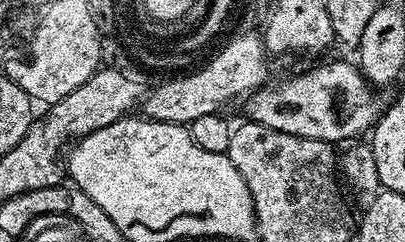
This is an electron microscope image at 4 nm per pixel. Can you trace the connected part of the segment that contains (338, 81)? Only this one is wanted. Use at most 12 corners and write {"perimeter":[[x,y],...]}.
{"perimeter":[[355,63],[320,64],[247,97],[247,119],[339,145],[386,104]]}

